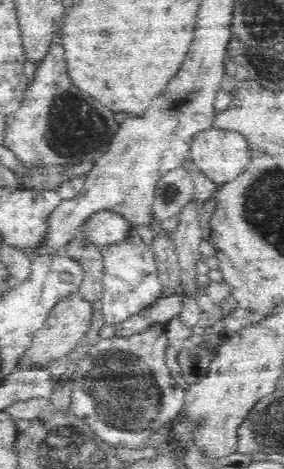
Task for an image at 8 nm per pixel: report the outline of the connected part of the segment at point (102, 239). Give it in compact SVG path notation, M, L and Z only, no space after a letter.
M100 211L86 222L82 233L96 245L115 244L128 240L134 234L131 222L119 212Z

